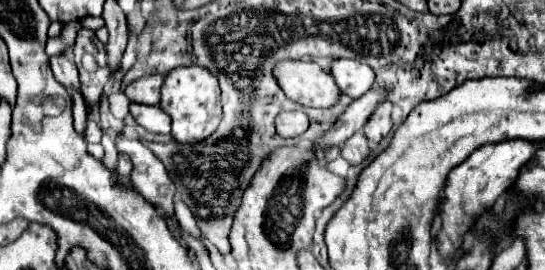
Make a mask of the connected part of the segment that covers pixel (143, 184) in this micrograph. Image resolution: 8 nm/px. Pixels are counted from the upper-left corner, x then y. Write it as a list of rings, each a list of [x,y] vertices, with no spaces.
[[[125,134],[117,136],[117,150],[125,152],[133,160],[131,180],[145,200],[161,208],[167,216],[173,216],[173,192],[175,186],[165,166],[153,156],[153,152],[139,140],[129,140]]]

